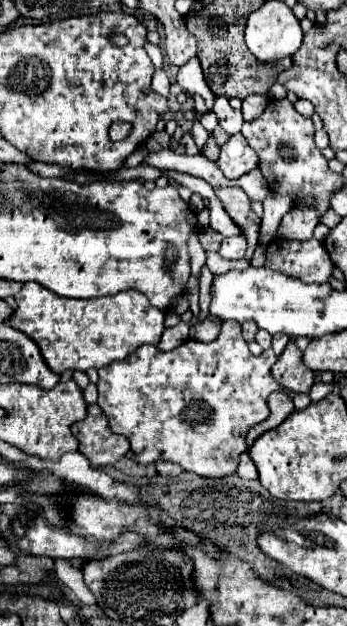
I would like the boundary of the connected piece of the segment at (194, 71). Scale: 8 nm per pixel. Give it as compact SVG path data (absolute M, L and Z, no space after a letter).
M194 57L194 59L190 59L186 65L182 65L176 79L178 79L178 85L180 85L184 91L192 91L192 93L202 95L204 101L206 101L206 105L212 107L212 103L214 103L214 93L210 91L208 83L204 81L202 67L200 67L198 57Z

